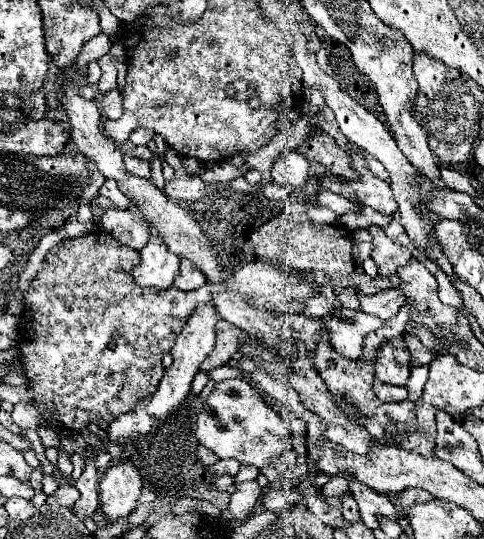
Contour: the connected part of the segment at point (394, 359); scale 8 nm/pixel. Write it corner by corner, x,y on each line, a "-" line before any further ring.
382,343
374,363
376,379
390,385
406,385
410,377
410,351
406,343

